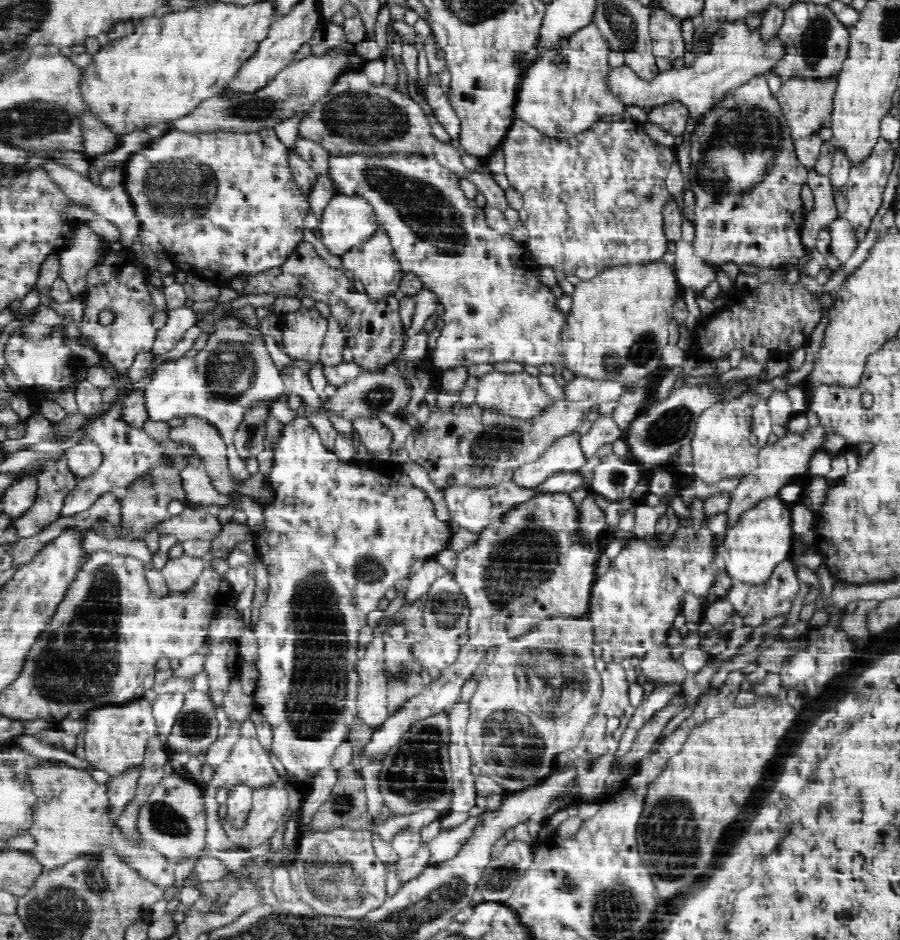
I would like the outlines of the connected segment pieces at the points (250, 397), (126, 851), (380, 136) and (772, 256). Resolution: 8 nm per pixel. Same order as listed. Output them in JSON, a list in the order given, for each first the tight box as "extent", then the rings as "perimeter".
[{"extent":[146,323,292,446],"perimeter":[[[225,323],[208,329],[206,344],[200,350],[175,359],[160,361],[155,368],[152,381],[146,386],[146,407],[150,419],[154,420],[169,421],[172,418],[203,420],[211,424],[219,432],[223,441],[230,446],[234,445],[236,430],[244,422],[246,414],[250,414],[254,408],[278,402],[288,394],[292,392],[284,384],[282,374],[274,364],[262,335],[251,335],[248,330],[240,327],[240,324]]]},{"extent":[24,756,175,887],"perimeter":[[[42,756],[34,757],[34,762],[28,765],[24,770],[25,780],[29,791],[35,796],[35,801],[31,806],[31,820],[25,833],[32,836],[34,846],[26,853],[29,858],[36,861],[36,865],[42,867],[41,873],[49,873],[57,870],[59,867],[76,861],[76,858],[90,855],[94,850],[111,850],[117,856],[120,863],[126,867],[136,871],[148,880],[156,880],[156,884],[170,887],[174,884],[175,862],[158,851],[152,850],[140,838],[130,837],[118,823],[118,817],[112,813],[112,799],[108,793],[108,783],[98,782],[96,776],[86,770],[86,768],[74,768],[68,762],[62,760],[54,760],[54,758],[42,758]]]},{"extent":[298,71,510,212],"perimeter":[[[364,71],[344,73],[334,88],[328,92],[317,104],[309,111],[308,117],[298,119],[298,137],[310,140],[312,143],[320,145],[329,154],[336,156],[366,156],[366,159],[384,159],[385,156],[398,156],[398,154],[418,155],[433,157],[441,166],[451,171],[459,180],[465,179],[473,183],[477,192],[486,198],[488,205],[498,208],[505,212],[510,208],[510,203],[506,198],[506,191],[497,184],[494,172],[485,164],[468,168],[462,162],[461,150],[453,148],[449,143],[440,142],[434,136],[428,118],[422,110],[422,106],[410,97],[406,91],[392,90],[386,85],[374,85]]]},{"extent":[688,75,825,268],"perimeter":[[[758,75],[752,78],[752,81],[745,86],[740,86],[738,89],[733,89],[728,95],[707,112],[704,112],[699,119],[698,125],[692,132],[692,149],[690,152],[690,166],[688,166],[688,181],[696,197],[695,218],[692,220],[696,230],[696,238],[692,244],[696,248],[697,254],[705,260],[706,263],[719,266],[725,262],[733,262],[737,265],[750,264],[750,266],[760,266],[760,268],[777,268],[790,262],[790,258],[796,260],[817,260],[820,265],[824,266],[825,258],[822,252],[816,246],[810,248],[805,247],[804,239],[804,220],[808,210],[804,208],[802,202],[802,190],[807,184],[808,170],[799,159],[795,148],[795,136],[793,136],[791,125],[788,123],[788,118],[784,115],[782,106],[779,104],[777,96],[772,94],[770,86],[764,75]]]}]

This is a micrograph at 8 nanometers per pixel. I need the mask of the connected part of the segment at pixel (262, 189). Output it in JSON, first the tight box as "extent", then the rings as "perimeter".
{"extent":[122,129,310,286],"perimeter":[[[272,129],[250,133],[216,132],[216,133],[184,133],[168,130],[162,136],[152,136],[152,140],[144,140],[140,148],[129,156],[122,167],[125,172],[125,191],[128,193],[134,212],[139,220],[140,228],[146,228],[154,233],[167,257],[174,263],[176,269],[194,274],[218,286],[232,276],[245,276],[248,273],[260,272],[280,266],[303,238],[303,222],[310,209],[307,201],[295,183],[291,168],[289,150],[278,141]]]}

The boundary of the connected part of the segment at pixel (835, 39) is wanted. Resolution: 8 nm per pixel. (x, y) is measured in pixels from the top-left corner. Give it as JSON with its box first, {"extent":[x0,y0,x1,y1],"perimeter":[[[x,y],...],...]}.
{"extent":[776,1,849,80],"perimeter":[[[804,1],[792,3],[787,8],[784,24],[780,29],[780,37],[786,39],[788,49],[790,49],[786,59],[776,68],[781,80],[790,75],[817,77],[832,73],[839,74],[847,53],[849,33],[824,4],[805,3]]]}

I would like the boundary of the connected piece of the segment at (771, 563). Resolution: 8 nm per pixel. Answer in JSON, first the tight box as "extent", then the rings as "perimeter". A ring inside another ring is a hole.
{"extent":[722,494,793,584],"perimeter":[[[779,494],[759,500],[746,510],[736,526],[727,532],[723,542],[722,558],[725,570],[733,581],[762,584],[770,579],[774,568],[792,558],[793,528],[791,507]]]}

